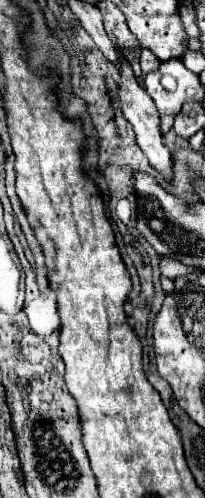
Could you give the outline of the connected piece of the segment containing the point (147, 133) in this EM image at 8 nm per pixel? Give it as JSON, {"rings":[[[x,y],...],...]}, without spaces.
{"rings":[[[118,53],[118,59],[120,59],[120,69],[118,69],[118,75],[120,75],[120,81],[118,81],[118,101],[120,101],[120,109],[122,109],[122,115],[124,119],[134,127],[134,133],[138,137],[138,145],[140,149],[144,151],[144,155],[148,157],[150,165],[156,167],[166,179],[170,179],[172,175],[172,157],[170,157],[170,149],[162,143],[162,135],[158,131],[158,113],[156,113],[156,107],[154,107],[154,101],[148,97],[148,93],[142,89],[142,85],[138,83],[138,79],[134,77],[132,73],[132,67],[128,65],[126,59],[122,59],[122,55]]]}

